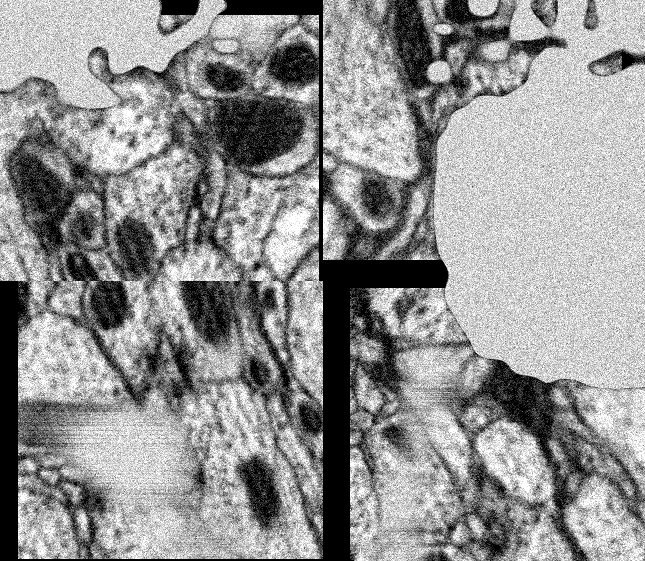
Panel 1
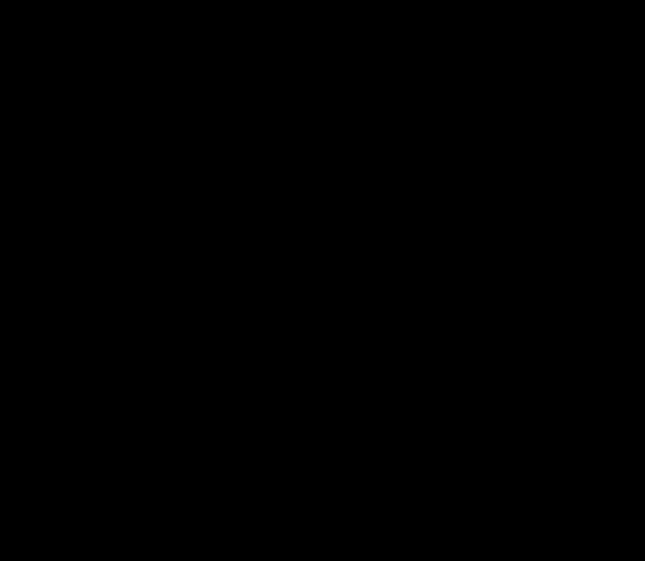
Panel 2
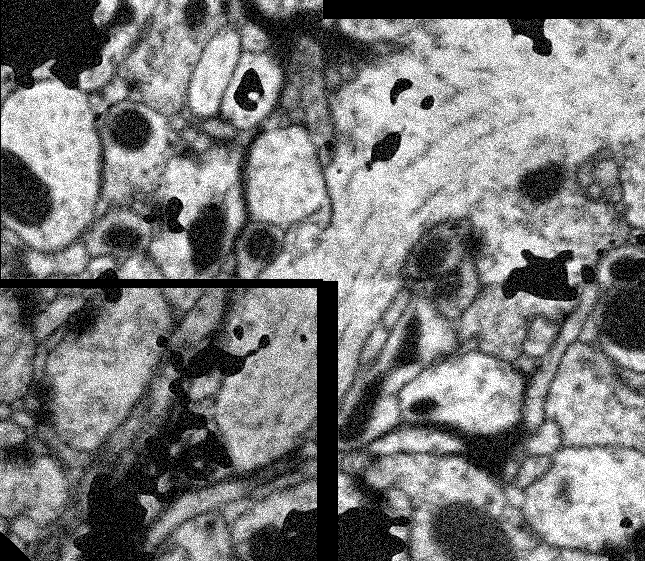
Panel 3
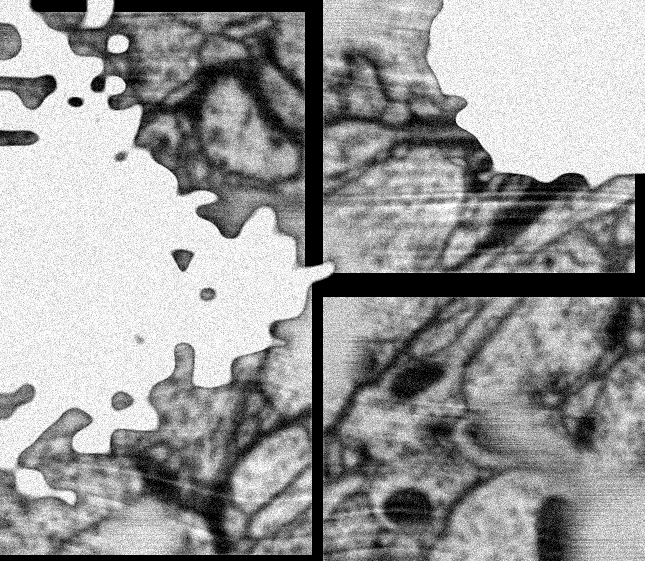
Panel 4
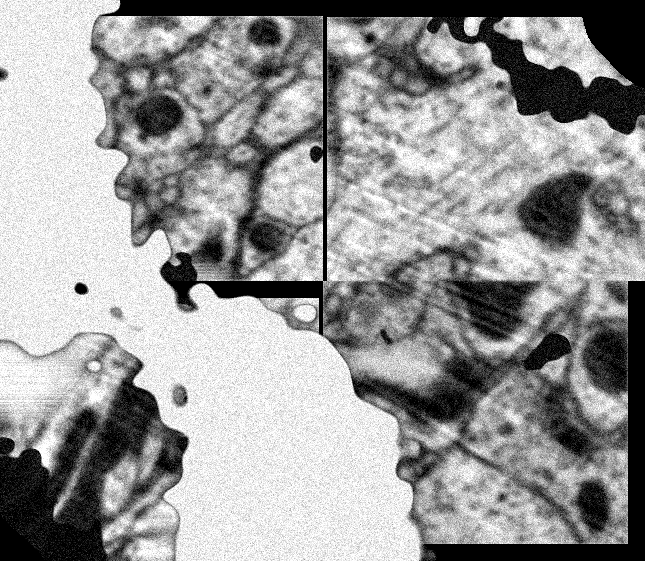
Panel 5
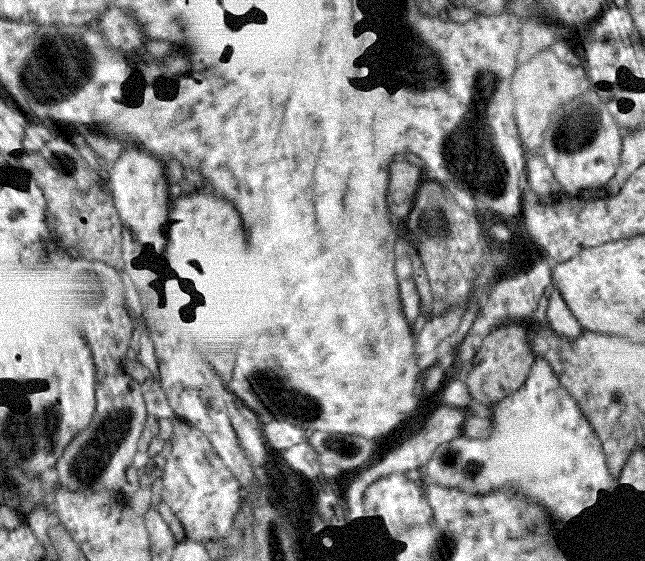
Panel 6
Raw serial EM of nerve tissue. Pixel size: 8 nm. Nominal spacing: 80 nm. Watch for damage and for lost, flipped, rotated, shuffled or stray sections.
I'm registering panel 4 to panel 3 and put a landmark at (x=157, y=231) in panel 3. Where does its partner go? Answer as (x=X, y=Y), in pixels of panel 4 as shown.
(x=443, y=421)

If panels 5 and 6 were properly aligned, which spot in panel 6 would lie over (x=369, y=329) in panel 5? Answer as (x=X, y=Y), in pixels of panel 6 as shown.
(x=454, y=272)

